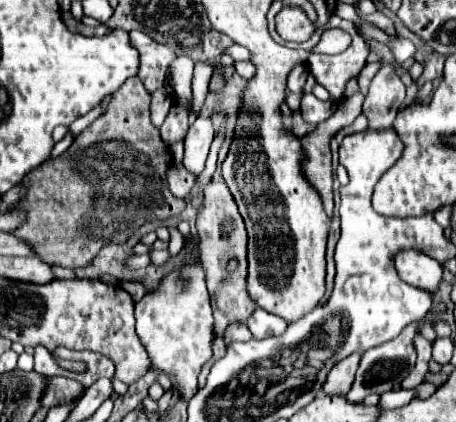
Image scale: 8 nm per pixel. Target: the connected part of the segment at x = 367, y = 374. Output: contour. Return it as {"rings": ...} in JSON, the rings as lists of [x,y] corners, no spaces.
{"rings":[[[418,323],[408,325],[396,339],[392,339],[392,341],[388,341],[384,345],[378,345],[374,349],[368,349],[362,355],[356,379],[354,379],[352,389],[348,391],[346,399],[350,403],[362,403],[368,395],[372,395],[372,393],[382,395],[382,393],[390,391],[394,387],[394,383],[400,383],[414,369],[414,363],[416,363],[416,353],[414,353],[414,345],[412,345],[412,337],[416,333],[418,333]]]}

